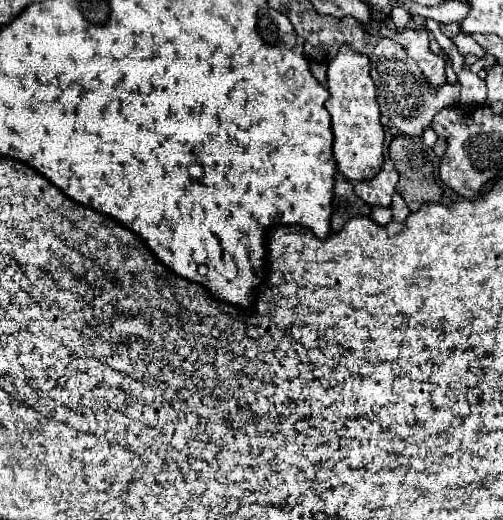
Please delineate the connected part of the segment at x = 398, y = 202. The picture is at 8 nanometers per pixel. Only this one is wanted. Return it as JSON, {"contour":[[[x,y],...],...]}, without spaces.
{"contour":[[[395,192],[393,194],[393,204],[391,204],[391,212],[393,212],[393,218],[397,220],[397,222],[405,222],[407,220],[407,216],[410,214],[410,209],[407,204],[403,202],[403,198]]]}

